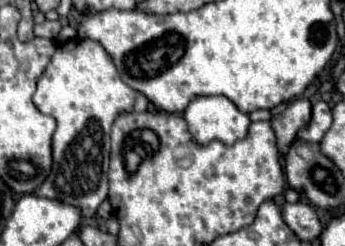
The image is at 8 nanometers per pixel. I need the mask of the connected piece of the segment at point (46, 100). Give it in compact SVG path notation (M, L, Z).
M74 38L60 44L34 92L36 108L52 116L58 124L52 136L52 170L36 194L76 206L84 218L94 218L98 204L106 200L108 194L110 128L118 114L132 110L134 98L136 92L122 82L100 42Z

